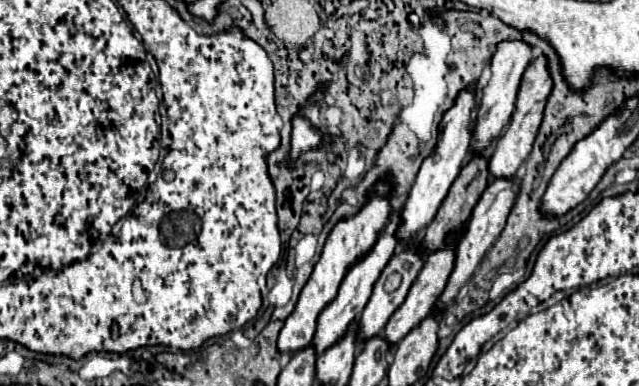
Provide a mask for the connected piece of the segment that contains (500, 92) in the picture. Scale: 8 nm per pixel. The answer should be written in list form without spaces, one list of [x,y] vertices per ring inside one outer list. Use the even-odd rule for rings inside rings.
[[[503,41],[497,43],[493,59],[491,59],[491,79],[489,83],[483,87],[481,97],[479,97],[479,109],[475,115],[475,129],[473,129],[473,147],[471,153],[483,153],[485,149],[493,147],[499,139],[499,135],[503,133],[505,125],[509,123],[513,109],[515,109],[515,99],[517,99],[517,91],[519,91],[519,83],[523,77],[523,71],[527,69],[527,65],[531,63],[531,45],[523,43],[523,41]]]

